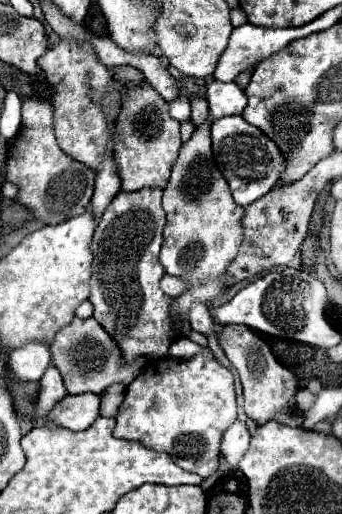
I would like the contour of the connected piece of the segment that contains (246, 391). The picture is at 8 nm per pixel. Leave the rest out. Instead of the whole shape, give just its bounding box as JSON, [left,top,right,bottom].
[219,324,299,426]

